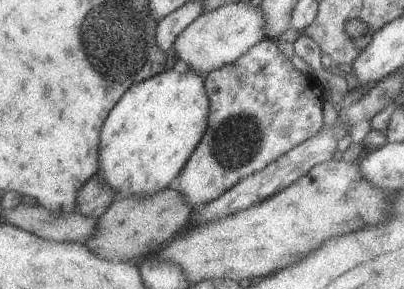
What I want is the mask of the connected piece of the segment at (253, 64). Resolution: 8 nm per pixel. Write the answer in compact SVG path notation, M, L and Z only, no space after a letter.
M273 40L256 42L234 62L205 74L203 81L208 99L206 130L173 183L176 192L182 194L191 207L204 205L222 196L234 184L254 172L260 172L269 162L274 162L322 128L322 84L314 76L294 69L290 59L278 50Z

